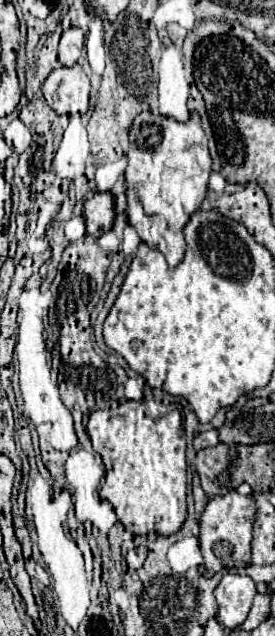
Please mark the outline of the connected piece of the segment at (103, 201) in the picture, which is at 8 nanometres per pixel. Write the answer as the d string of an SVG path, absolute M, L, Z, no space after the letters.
M97 192L93 198L85 200L83 216L87 222L89 236L105 234L113 226L113 220L115 220L111 192Z

